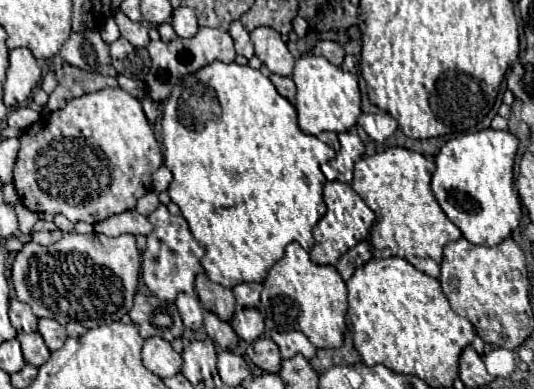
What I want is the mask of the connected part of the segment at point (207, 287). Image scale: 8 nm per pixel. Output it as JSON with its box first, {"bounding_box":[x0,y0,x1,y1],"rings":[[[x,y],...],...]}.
{"bounding_box":[195,272,235,322],"rings":[[[201,272],[195,280],[195,290],[197,290],[199,300],[205,306],[205,310],[217,314],[225,322],[231,320],[231,316],[235,312],[235,296],[229,288],[211,282],[207,278],[207,274]]]}

